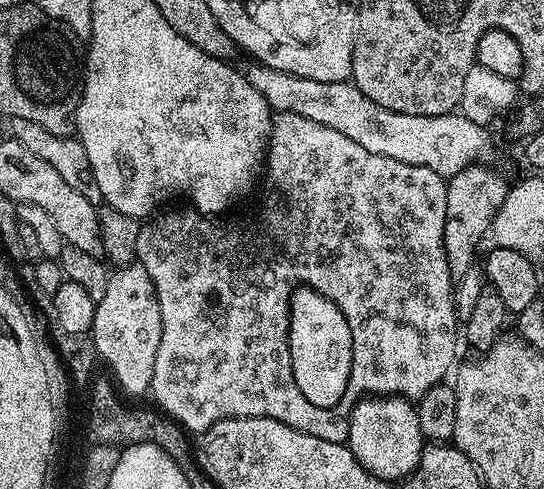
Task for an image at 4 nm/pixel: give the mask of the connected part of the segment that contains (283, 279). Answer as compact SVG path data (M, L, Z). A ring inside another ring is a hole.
M277 112L273 115L272 136L268 139L268 155L266 157L266 180L267 176L268 193L264 196L264 209L260 212L260 225L258 225L257 228L231 228L230 225L223 224L223 219L205 216L204 213L195 210L187 210L188 212L161 211L159 214L153 215L147 222L141 223L136 255L138 257L138 263L146 270L146 274L150 274L150 278L154 282L158 306L162 310L162 342L158 342L158 358L154 358L154 378L152 379L150 396L153 396L153 398L156 399L156 401L154 401L155 407L163 412L164 415L170 416L173 420L179 422L185 433L188 434L193 434L192 432L203 434L207 432L210 426L214 426L218 420L225 418L235 418L237 416L266 416L274 417L278 422L282 422L294 430L302 430L302 434L310 434L314 438L322 438L326 442L343 444L348 439L348 419L352 413L352 407L360 400L370 396L403 396L405 400L413 402L419 401L420 397L426 395L434 385L441 383L441 381L447 377L444 375L446 375L448 371L449 375L449 373L453 371L454 365L457 363L456 327L458 327L458 321L453 298L454 277L450 274L450 266L448 265L446 250L444 249L446 190L448 189L448 185L445 177L434 174L434 170L426 170L426 166L410 166L410 162L398 162L398 158L386 158L382 154L370 154L370 150L365 150L364 147L358 146L358 142L354 142L354 138L346 138L346 134L338 134L338 130L330 130L330 126L322 126L318 122L310 122L310 118L302 118L302 114L294 114L293 112ZM301 286L313 288L318 294L330 298L330 302L334 302L338 306L338 310L342 310L342 314L350 326L350 334L352 335L350 382L346 386L346 394L342 394L342 398L332 408L319 408L318 406L314 406L314 402L309 402L306 398L306 394L302 394L302 390L298 390L298 382L294 382L294 370L292 369L290 346L288 345L288 322L292 311L292 294Z

